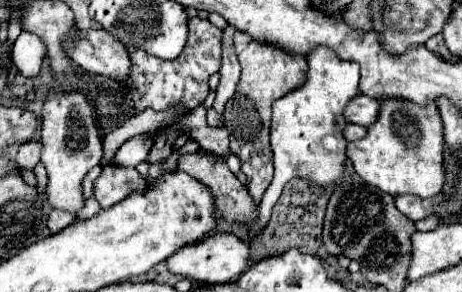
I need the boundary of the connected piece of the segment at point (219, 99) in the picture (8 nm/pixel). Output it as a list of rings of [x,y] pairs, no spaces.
[[[232,27],[224,29],[224,37],[222,37],[222,67],[220,67],[220,85],[216,91],[216,101],[214,101],[214,109],[218,111],[220,117],[224,117],[224,107],[228,103],[228,99],[234,95],[238,79],[240,79],[240,63],[238,57],[234,53],[234,31]]]

